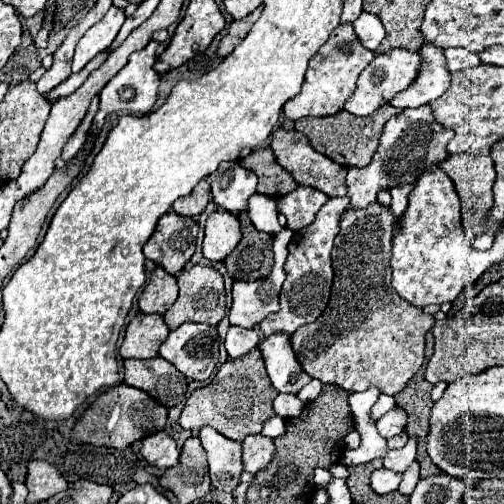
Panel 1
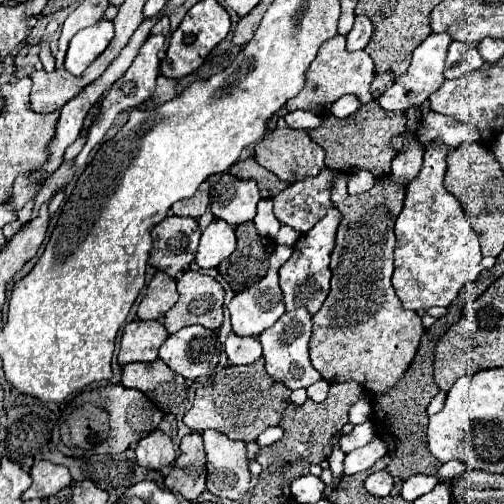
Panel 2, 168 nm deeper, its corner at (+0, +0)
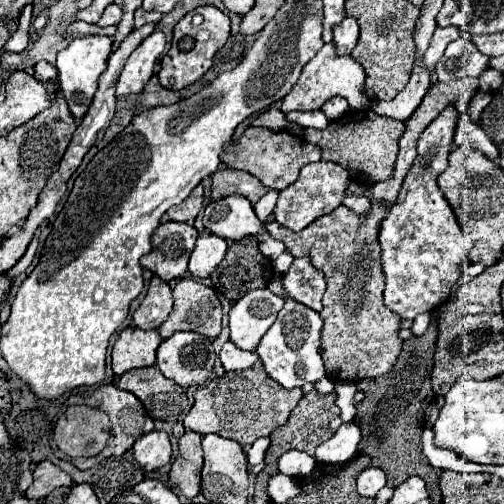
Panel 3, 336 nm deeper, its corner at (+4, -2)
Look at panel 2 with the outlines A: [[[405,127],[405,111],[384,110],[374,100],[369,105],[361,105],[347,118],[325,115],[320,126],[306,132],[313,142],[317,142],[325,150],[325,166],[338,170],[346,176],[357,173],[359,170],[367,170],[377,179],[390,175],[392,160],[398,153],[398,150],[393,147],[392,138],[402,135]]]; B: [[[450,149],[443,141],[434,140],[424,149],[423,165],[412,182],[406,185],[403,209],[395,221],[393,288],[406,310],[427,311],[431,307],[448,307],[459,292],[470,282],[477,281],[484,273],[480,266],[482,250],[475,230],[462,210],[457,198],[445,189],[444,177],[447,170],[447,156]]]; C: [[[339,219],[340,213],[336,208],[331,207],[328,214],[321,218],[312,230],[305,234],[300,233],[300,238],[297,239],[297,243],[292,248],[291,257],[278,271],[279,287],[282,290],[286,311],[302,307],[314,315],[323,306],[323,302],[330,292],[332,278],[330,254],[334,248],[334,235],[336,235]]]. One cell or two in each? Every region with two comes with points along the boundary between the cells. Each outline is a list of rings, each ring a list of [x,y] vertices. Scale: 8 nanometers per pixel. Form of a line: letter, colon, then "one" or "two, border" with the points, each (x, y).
A: one
B: one
C: one

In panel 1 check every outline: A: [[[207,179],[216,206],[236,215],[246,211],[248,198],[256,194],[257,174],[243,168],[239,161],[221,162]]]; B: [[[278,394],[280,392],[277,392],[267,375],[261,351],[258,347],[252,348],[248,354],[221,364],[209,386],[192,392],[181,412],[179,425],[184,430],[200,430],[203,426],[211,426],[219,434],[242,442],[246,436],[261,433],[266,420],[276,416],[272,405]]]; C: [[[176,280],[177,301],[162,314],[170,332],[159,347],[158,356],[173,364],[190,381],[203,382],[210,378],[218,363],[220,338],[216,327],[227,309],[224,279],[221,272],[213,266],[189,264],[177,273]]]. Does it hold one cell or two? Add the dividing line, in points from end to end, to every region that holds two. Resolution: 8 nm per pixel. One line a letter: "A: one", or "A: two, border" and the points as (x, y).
A: one
B: one
C: two, border (215, 327), (209, 323), (187, 321), (170, 330)

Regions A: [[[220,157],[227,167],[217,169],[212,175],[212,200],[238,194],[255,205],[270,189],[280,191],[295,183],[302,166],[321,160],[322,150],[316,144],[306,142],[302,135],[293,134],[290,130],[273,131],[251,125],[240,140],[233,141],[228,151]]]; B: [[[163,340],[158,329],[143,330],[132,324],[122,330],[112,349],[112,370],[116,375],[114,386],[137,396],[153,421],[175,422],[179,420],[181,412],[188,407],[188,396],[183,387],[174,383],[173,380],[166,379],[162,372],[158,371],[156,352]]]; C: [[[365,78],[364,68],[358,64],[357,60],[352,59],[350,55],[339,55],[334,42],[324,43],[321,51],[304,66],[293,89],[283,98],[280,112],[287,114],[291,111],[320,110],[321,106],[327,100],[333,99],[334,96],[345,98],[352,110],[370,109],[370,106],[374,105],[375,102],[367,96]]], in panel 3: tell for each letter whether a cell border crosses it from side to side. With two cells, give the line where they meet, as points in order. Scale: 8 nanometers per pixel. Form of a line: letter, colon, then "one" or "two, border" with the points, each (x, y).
A: two, border (227, 167), (242, 169), (252, 173), (269, 189)
B: two, border (155, 365), (129, 369), (116, 376)
C: one

